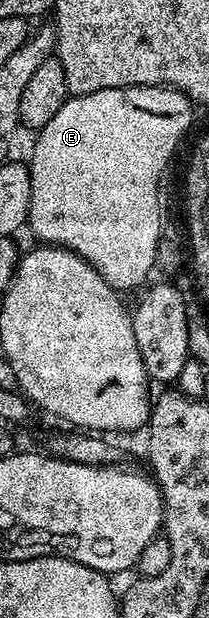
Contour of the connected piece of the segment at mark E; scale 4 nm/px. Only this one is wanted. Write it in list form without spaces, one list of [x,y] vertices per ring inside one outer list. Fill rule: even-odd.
[[[106,87],[88,95],[71,95],[57,109],[49,125],[38,128],[35,144],[31,147],[31,208],[27,214],[29,231],[36,235],[38,242],[52,247],[63,247],[75,255],[80,255],[93,269],[102,271],[103,280],[120,293],[130,287],[142,288],[148,282],[147,274],[156,266],[159,257],[159,236],[163,234],[165,220],[159,216],[159,178],[175,151],[175,146],[183,139],[183,134],[191,127],[193,104],[182,91],[173,87]]]

